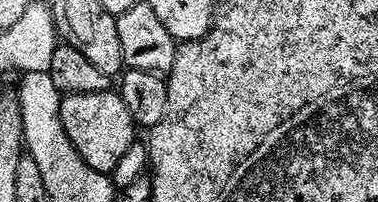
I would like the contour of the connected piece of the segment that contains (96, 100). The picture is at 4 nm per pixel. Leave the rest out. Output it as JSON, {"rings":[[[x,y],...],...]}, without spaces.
{"rings":[[[110,89],[65,94],[60,103],[60,123],[64,123],[64,131],[68,131],[72,147],[80,151],[80,159],[101,173],[113,174],[124,151],[128,151],[128,147],[136,141],[136,126],[132,115],[128,115],[128,107],[124,107],[124,99],[117,91]]]}

